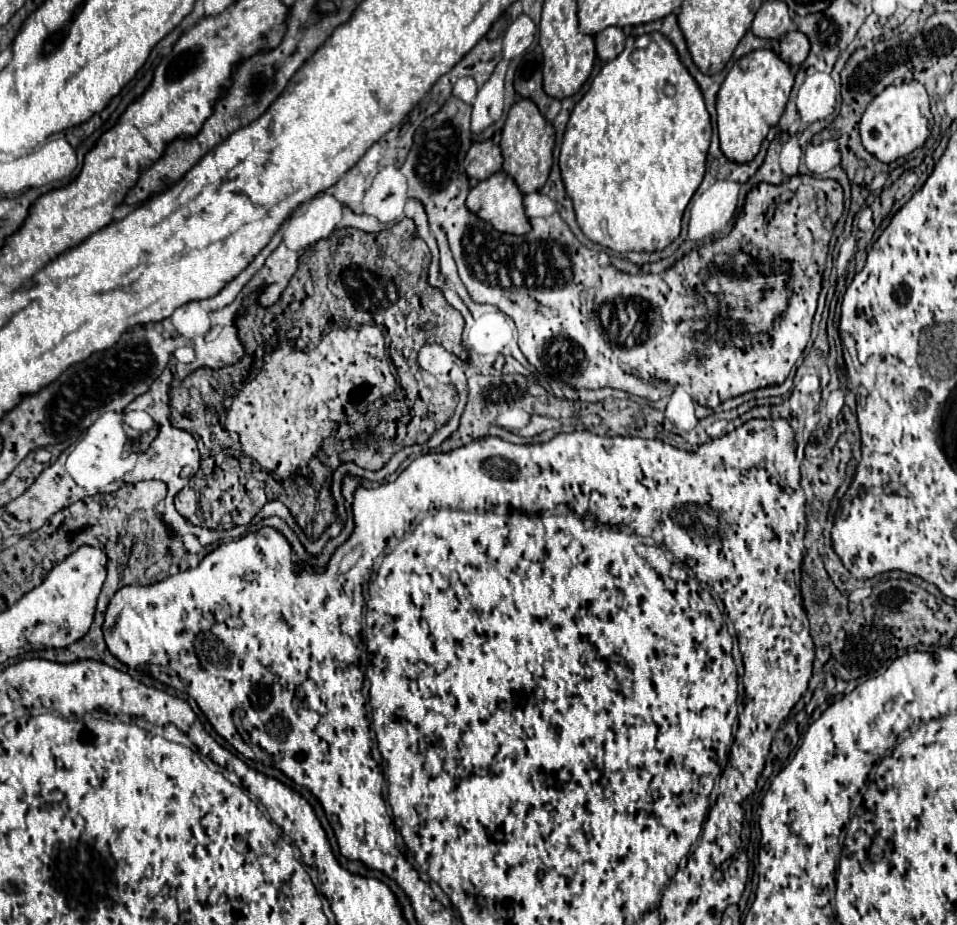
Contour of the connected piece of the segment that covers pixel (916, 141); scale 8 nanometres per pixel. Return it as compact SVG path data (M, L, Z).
M918 81L890 85L870 101L870 105L866 107L866 111L862 115L862 121L860 121L862 145L878 161L892 163L892 161L912 153L914 149L922 147L930 135L932 123L934 123L934 119L930 113L928 93Z

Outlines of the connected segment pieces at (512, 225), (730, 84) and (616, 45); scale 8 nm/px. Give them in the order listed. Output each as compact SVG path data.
M494 173L480 181L466 199L468 211L488 221L496 231L510 235L524 235L530 231L524 213L522 193L506 173Z
M768 49L752 51L732 65L716 97L720 151L728 161L748 163L754 159L766 139L768 129L780 120L792 85L794 75L790 73L790 67L786 67L786 63L782 63L782 59Z
M608 27L606 31L600 31L594 37L594 45L596 45L596 55L602 61L610 61L614 57L618 57L622 53L622 47L626 43L626 37L622 33L620 27Z

